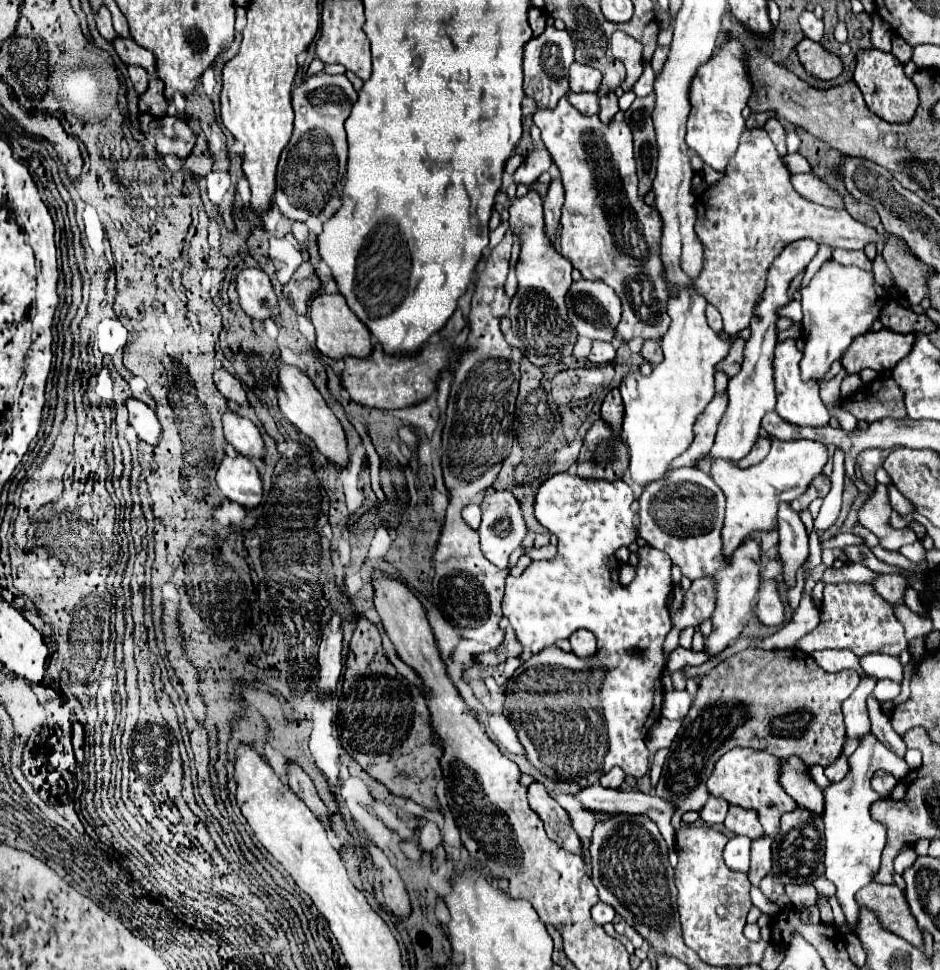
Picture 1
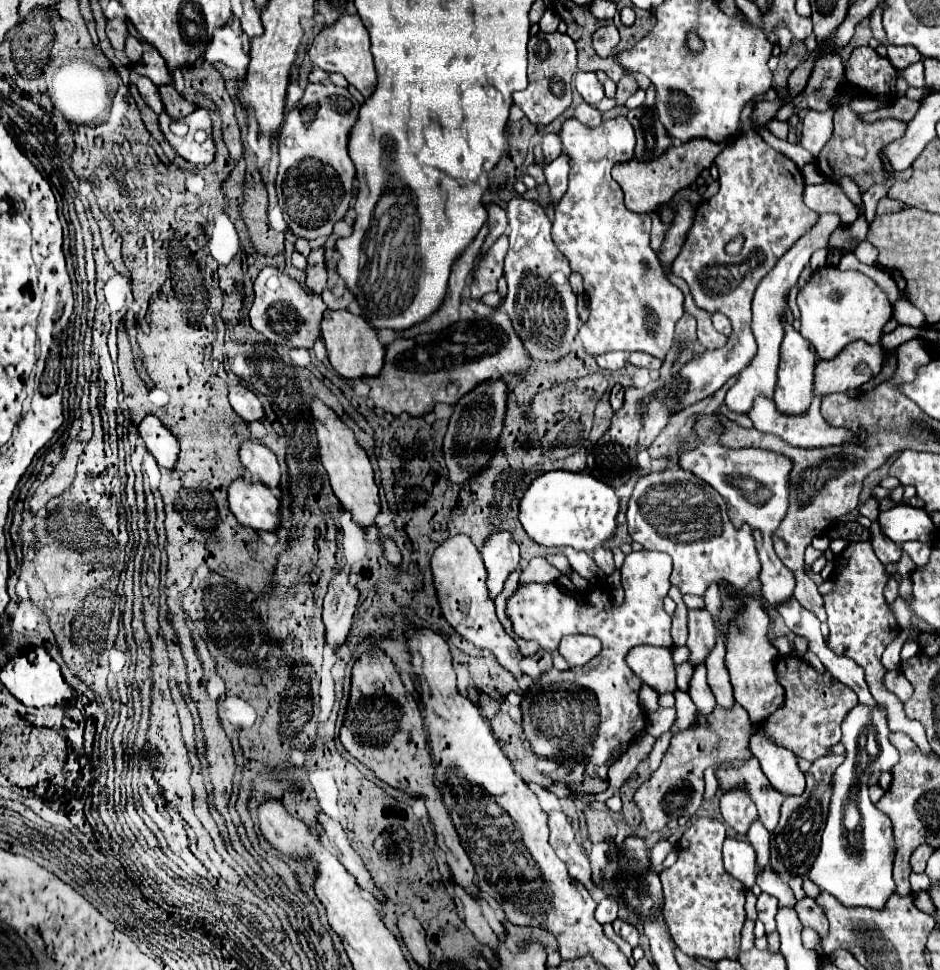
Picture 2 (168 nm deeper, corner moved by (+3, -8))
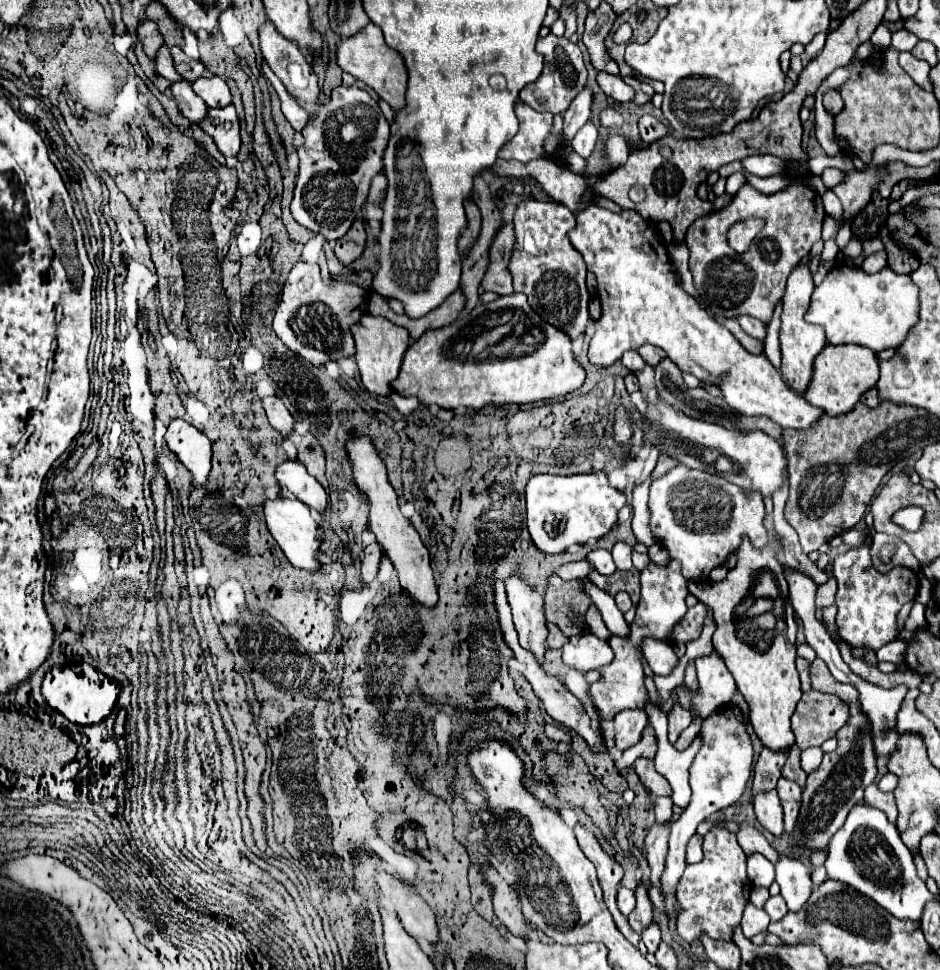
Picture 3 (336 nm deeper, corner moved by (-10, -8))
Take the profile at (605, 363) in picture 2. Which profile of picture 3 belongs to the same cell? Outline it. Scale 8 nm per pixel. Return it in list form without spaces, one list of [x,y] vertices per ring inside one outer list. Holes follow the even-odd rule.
[[[626,351],[626,353],[620,357],[620,363],[622,363],[628,371],[632,371],[632,373],[644,369],[644,359],[638,355],[638,351]]]

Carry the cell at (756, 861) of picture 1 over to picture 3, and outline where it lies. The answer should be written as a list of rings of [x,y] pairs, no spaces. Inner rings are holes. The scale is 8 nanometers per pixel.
[[[776,791],[770,793],[758,793],[754,797],[754,813],[760,825],[770,831],[774,837],[784,835],[784,825],[782,825],[782,807],[778,801]]]

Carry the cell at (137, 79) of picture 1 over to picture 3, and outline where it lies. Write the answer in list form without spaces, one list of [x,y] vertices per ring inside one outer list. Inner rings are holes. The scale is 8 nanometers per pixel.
[[[174,81],[174,83],[170,85],[170,89],[172,89],[174,101],[178,103],[180,113],[182,113],[188,121],[196,123],[196,121],[200,121],[200,119],[206,117],[208,107],[206,107],[204,101],[192,91],[192,87],[190,87],[188,81]]]

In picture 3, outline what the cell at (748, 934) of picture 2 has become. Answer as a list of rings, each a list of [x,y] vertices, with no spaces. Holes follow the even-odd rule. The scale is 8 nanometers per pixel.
[[[748,903],[746,909],[744,909],[744,915],[742,915],[742,923],[740,923],[742,933],[748,939],[752,939],[760,931],[764,931],[768,925],[770,925],[770,919],[768,919],[766,911],[764,909],[756,909],[752,903]]]

